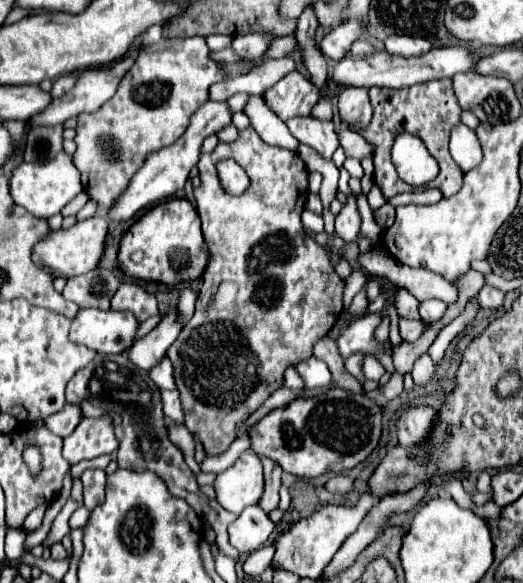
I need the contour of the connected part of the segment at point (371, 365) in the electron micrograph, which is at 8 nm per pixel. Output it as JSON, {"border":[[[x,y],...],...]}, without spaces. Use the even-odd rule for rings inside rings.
{"border":[[[366,355],[366,357],[364,357],[364,361],[362,361],[362,373],[364,373],[364,377],[366,377],[366,379],[378,381],[378,379],[386,373],[386,369],[380,365],[380,361],[378,361],[376,357]]]}

